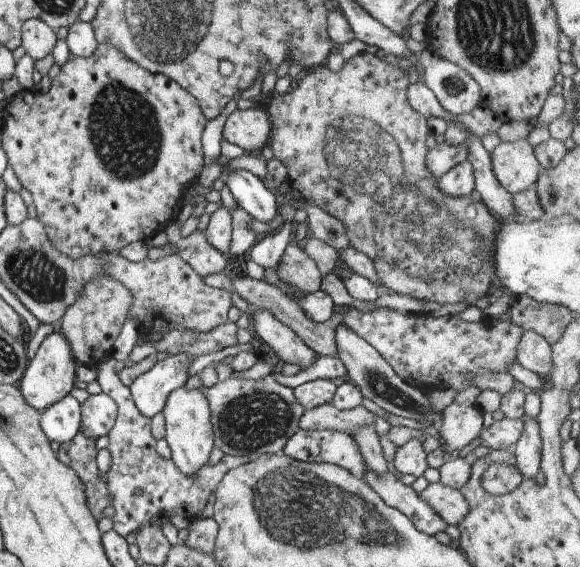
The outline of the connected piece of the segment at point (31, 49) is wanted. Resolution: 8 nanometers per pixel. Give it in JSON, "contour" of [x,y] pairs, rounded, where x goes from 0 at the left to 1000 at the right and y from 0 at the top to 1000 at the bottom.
{"contour":[[[48,34],[34,51],[34,81],[57,109],[86,97],[97,78],[95,56],[69,34]]]}

